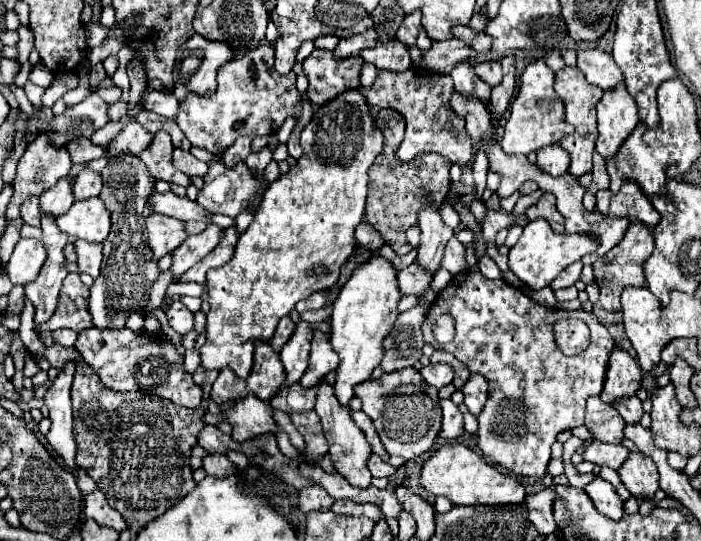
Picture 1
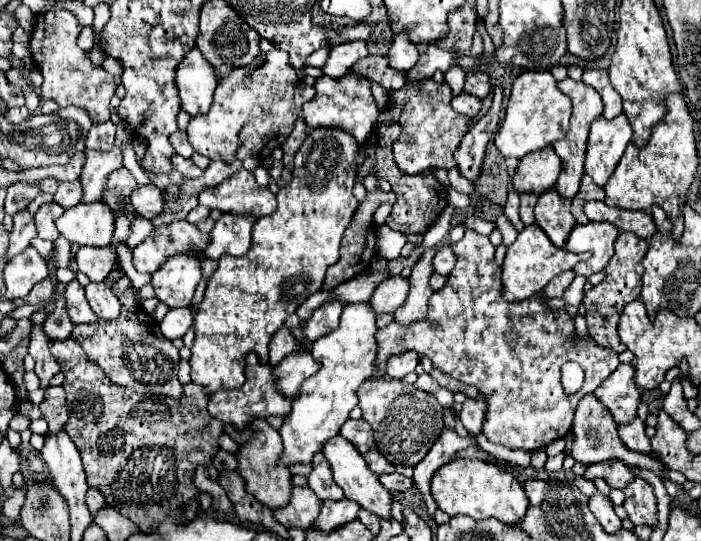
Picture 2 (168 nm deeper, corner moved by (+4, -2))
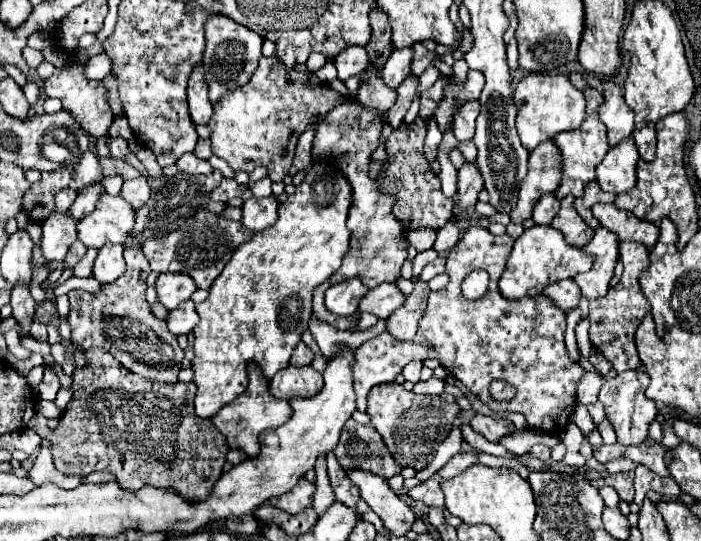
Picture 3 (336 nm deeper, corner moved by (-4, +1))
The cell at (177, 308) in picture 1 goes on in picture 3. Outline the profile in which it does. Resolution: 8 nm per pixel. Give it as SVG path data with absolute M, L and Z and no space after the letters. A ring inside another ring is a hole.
M184 301L184 305L178 305L176 309L168 311L166 317L168 329L174 335L182 335L182 333L190 333L196 325L198 325L198 313L196 313L196 305L192 301Z

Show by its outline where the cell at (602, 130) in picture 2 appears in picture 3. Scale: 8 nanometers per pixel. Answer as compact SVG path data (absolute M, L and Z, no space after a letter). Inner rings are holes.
M632 137L610 149L596 169L596 181L600 189L614 195L632 189L636 185L638 159L638 149Z

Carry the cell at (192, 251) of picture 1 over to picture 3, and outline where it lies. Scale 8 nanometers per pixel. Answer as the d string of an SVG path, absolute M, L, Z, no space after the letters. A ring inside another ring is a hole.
M168 273L158 277L154 289L158 293L158 303L162 303L166 309L176 309L182 301L190 299L190 295L196 291L196 285L188 275Z

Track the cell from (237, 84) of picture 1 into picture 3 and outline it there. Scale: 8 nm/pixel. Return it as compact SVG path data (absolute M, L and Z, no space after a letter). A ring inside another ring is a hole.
M276 55L260 57L252 79L226 93L214 107L214 115L208 123L212 129L212 151L234 171L242 169L250 173L254 167L262 165L268 169L268 177L274 183L282 181L292 165L298 137L310 123L320 123L340 101L344 101L342 95L316 77L312 79L312 75L306 77L304 73L280 65Z

